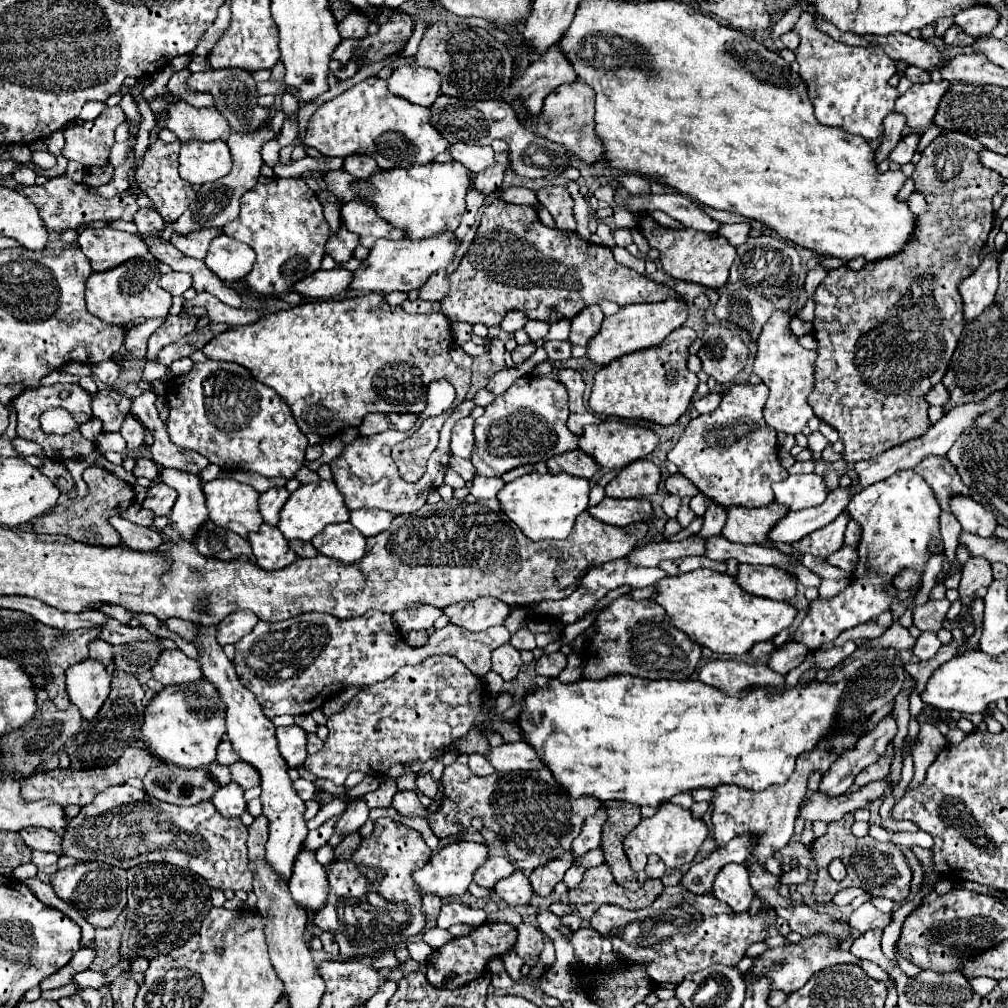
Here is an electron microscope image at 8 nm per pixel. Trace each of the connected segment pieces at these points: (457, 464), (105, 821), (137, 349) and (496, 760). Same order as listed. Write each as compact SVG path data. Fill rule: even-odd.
M451 457L449 461L449 467L455 469L465 481L471 481L473 475L475 475L475 469L473 469L473 463L471 461L465 461L465 459L457 459L457 457Z
M117 785L101 791L93 803L69 821L63 833L65 855L79 861L103 861L121 869L143 863L167 863L201 875L209 887L251 891L247 859L247 827L241 819L221 817L211 801L193 807L177 807L151 799L143 789Z
M147 319L141 325L133 325L125 335L125 349L135 357L145 357L149 337L165 323L165 319Z
M523 741L517 743L503 743L499 747L491 747L487 761L495 767L499 773L507 771L521 771L521 769L541 769L541 759L533 753L531 745L525 745Z

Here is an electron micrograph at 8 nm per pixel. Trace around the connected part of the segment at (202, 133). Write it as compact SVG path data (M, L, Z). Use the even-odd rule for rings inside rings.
M175 101L167 105L165 109L167 119L155 129L155 135L161 129L173 131L179 141L189 139L201 139L201 141L215 141L215 139L227 139L231 135L227 119L217 113L213 107L193 107L187 101Z

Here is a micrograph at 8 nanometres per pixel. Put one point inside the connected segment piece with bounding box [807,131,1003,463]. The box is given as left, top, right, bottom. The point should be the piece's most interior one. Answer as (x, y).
(886, 333)

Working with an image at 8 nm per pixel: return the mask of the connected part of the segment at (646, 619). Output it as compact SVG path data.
M625 595L615 599L605 611L599 613L595 627L597 627L597 635L591 641L593 659L587 659L585 665L585 677L589 679L607 677L615 673L631 673L645 679L689 679L697 669L697 663L701 661L701 647L689 641L689 637L685 637L685 633L681 633L679 629L665 625L665 621L661 621L661 607L653 605L649 599L633 601Z

